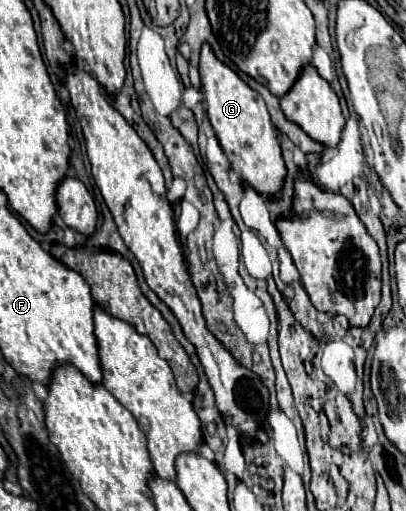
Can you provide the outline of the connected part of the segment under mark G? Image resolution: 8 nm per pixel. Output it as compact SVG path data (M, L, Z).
M207 44L201 50L199 72L205 92L207 116L229 160L229 166L239 174L241 182L253 186L253 190L257 190L261 196L273 196L283 188L287 168L281 156L277 128L269 120L269 112L261 94L251 90L231 68L221 64Z

